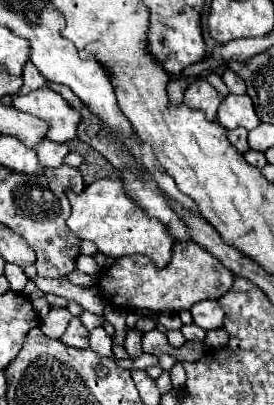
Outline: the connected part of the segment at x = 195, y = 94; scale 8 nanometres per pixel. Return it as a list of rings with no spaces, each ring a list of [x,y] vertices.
[[[199,78],[185,90],[185,106],[193,110],[203,110],[207,120],[217,120],[217,108],[223,102],[223,96],[205,80]]]

